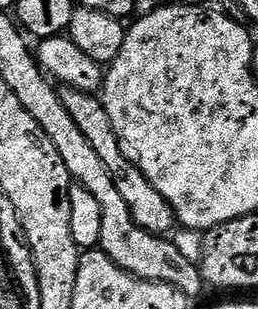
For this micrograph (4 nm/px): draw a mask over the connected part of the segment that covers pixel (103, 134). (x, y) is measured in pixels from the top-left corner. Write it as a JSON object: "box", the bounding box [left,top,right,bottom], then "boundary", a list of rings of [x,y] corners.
{"box":[61,87,175,235],"boundary":[[[69,87],[61,90],[62,102],[68,115],[71,115],[76,127],[83,132],[88,138],[88,143],[95,148],[96,155],[103,160],[104,167],[112,176],[112,181],[116,185],[116,189],[124,198],[124,203],[128,204],[129,213],[132,215],[135,223],[144,227],[149,233],[159,235],[169,234],[171,227],[175,226],[174,213],[168,207],[163,196],[150,183],[148,179],[138,169],[137,165],[131,163],[124,156],[121,147],[119,147],[119,139],[112,130],[112,121],[108,116],[108,111],[104,111],[101,100],[95,94],[85,93],[79,89]]]}

